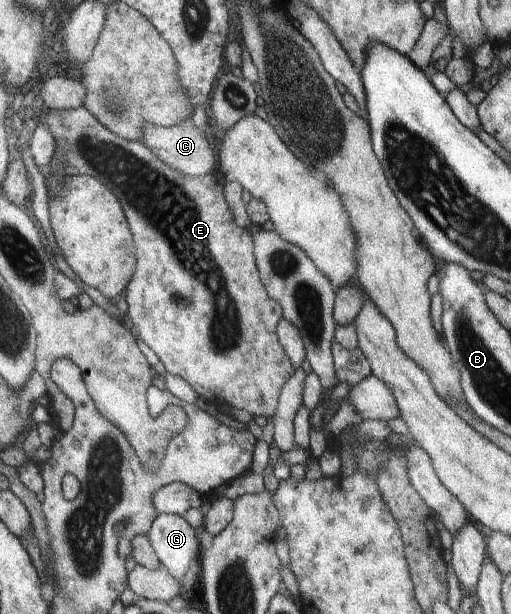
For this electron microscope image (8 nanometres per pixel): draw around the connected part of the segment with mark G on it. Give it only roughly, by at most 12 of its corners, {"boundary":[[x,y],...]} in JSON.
{"boundary":[[160,514],[149,533],[165,566],[184,583],[202,559],[197,529]]}

